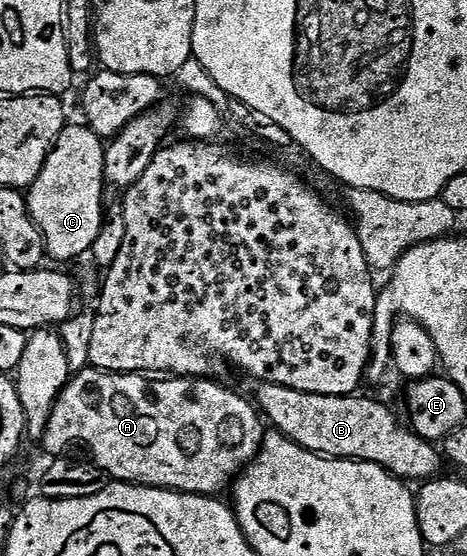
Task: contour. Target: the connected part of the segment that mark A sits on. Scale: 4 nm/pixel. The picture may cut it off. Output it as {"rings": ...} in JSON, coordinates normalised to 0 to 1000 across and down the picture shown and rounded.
{"rings":[[[191,656],[180,665],[161,669],[137,698],[128,701],[128,710],[122,714],[118,728],[111,730],[90,802],[105,811],[105,820],[128,822],[143,813],[137,811],[143,804],[173,797],[197,817],[191,818],[195,831],[208,833],[242,863],[261,869],[287,869],[302,876],[347,876],[353,883],[390,883],[396,890],[469,892],[480,887],[471,883],[484,881],[486,876],[490,881],[499,863],[520,854],[546,833],[548,820],[555,818],[557,808],[565,800],[570,781],[567,755],[546,723],[537,716],[520,718],[510,705],[495,703],[493,698],[478,696],[471,689],[478,687],[454,678],[415,682],[409,678],[319,678],[308,671],[270,674],[244,667],[208,667],[203,660]]]}

